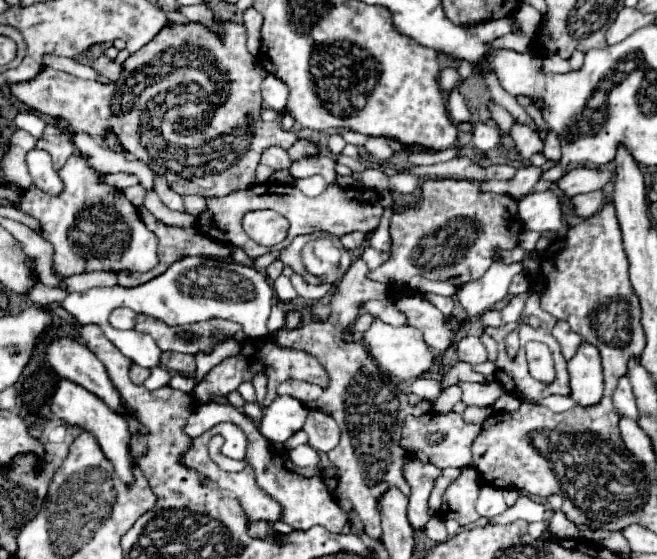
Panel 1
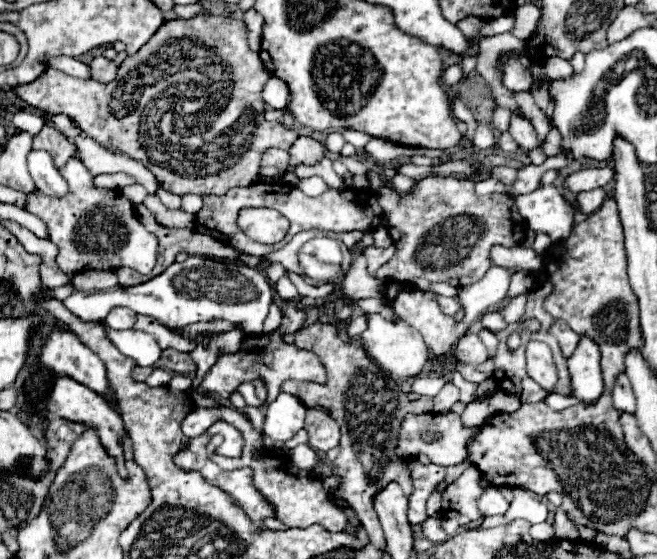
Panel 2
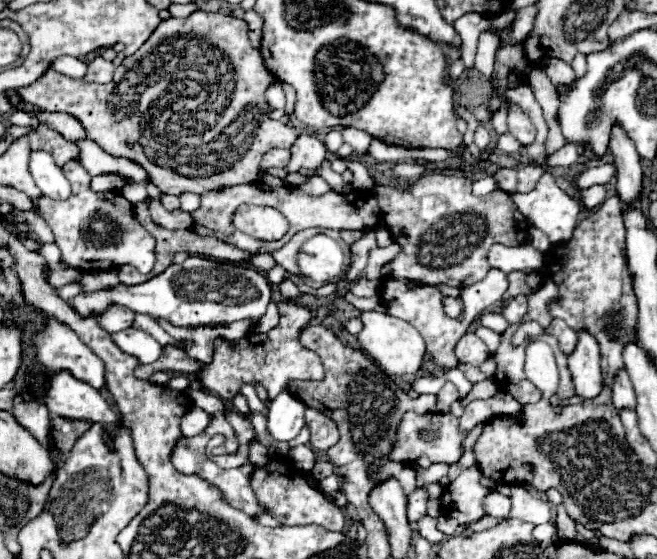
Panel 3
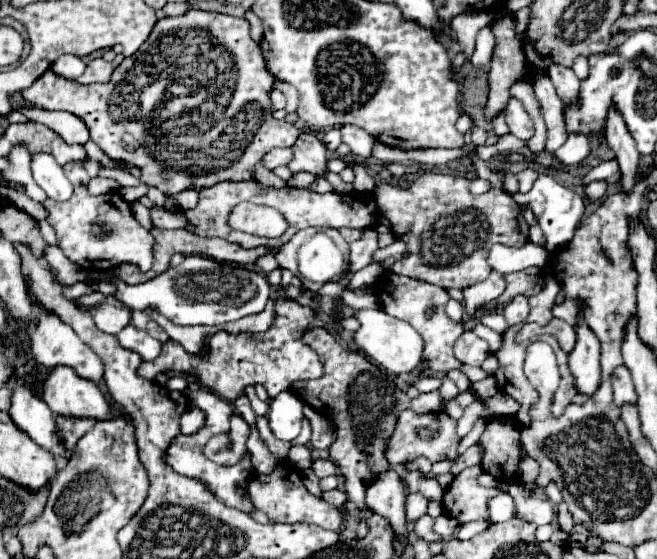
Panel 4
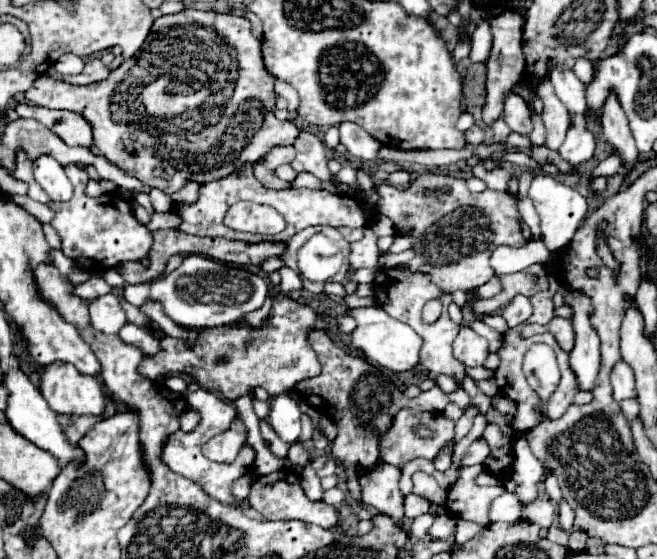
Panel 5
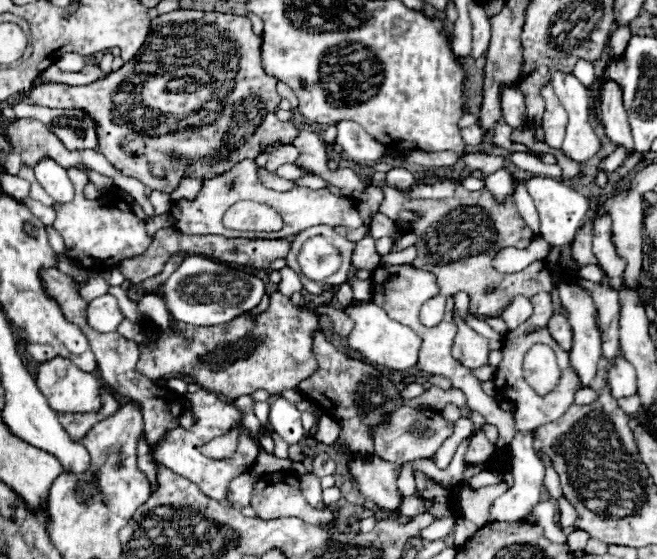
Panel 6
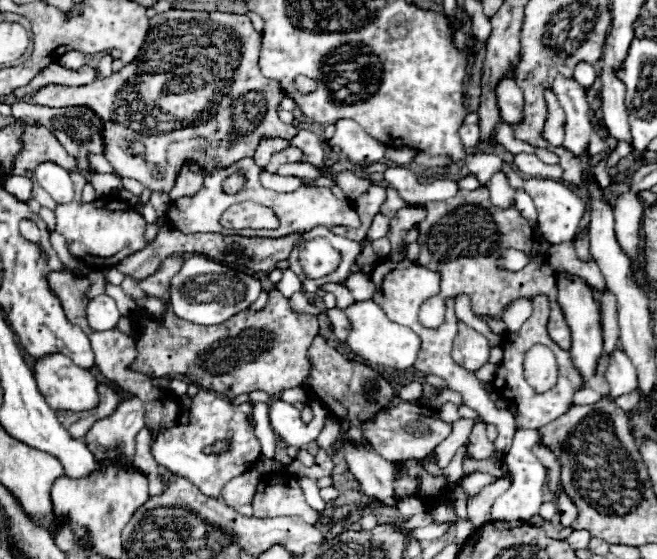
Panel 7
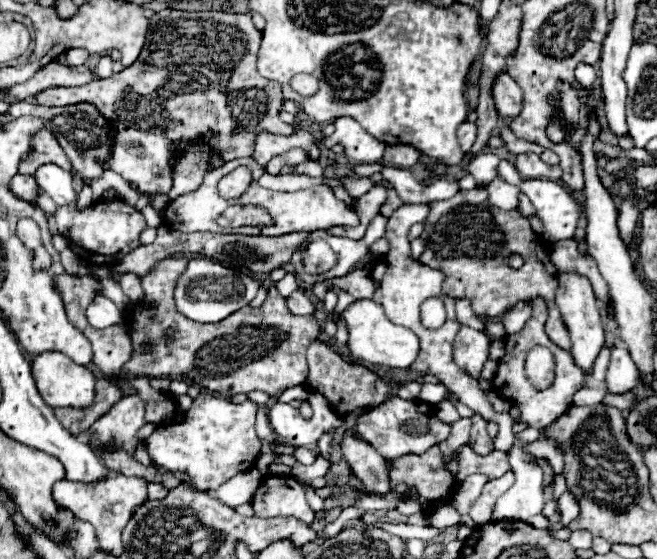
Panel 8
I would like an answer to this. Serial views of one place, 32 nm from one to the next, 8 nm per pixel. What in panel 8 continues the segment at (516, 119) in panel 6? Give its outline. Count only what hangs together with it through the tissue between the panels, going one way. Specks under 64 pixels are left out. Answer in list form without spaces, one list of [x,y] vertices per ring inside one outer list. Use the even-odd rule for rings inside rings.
[[[502,70],[502,74],[498,74],[494,78],[492,84],[492,98],[494,98],[494,106],[498,110],[500,116],[504,118],[516,118],[520,114],[520,102],[522,102],[522,90],[516,84],[516,80]]]

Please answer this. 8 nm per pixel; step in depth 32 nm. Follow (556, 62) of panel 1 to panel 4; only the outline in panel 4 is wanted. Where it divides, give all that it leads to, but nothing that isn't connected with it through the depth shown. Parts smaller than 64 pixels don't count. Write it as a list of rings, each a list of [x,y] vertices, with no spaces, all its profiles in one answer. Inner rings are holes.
[[[550,66],[548,68],[548,78],[552,80],[556,94],[562,98],[566,104],[574,104],[580,94],[580,80],[572,72],[572,68],[564,66]]]

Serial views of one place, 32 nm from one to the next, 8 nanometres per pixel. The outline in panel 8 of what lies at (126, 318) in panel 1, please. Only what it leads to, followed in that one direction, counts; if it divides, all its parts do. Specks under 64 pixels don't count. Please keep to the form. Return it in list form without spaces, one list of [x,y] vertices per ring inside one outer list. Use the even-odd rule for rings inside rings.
[[[98,296],[88,308],[86,308],[86,318],[94,328],[106,328],[112,324],[118,324],[120,320],[120,310],[116,308],[116,304],[106,298],[106,296]]]

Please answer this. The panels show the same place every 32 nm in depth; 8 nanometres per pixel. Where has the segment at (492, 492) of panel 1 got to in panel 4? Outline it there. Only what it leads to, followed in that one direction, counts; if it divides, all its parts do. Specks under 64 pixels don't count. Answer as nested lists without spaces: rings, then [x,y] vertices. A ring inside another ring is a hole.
[[[500,494],[488,502],[488,512],[492,522],[502,522],[502,520],[512,520],[514,516],[514,498],[510,494]]]

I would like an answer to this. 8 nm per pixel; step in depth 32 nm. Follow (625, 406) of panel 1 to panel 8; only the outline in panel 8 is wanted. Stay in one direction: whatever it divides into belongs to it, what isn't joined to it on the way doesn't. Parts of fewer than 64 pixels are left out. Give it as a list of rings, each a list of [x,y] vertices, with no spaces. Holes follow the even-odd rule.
[[[614,346],[606,370],[606,386],[610,394],[624,394],[636,386],[638,370],[624,346]]]

